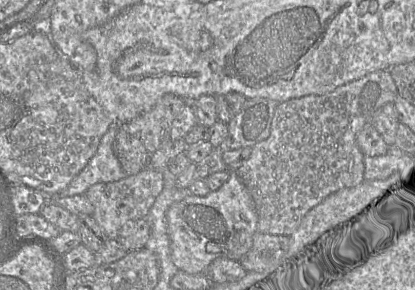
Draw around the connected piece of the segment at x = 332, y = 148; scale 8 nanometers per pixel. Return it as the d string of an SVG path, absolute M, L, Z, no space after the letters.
M376 71L358 80L336 88L324 95L309 95L301 98L290 99L280 103L274 113L271 132L268 138L252 147L252 153L248 160L236 171L237 176L249 191L258 215L258 232L277 236L294 236L305 215L325 198L345 188L355 188L364 183L365 155L357 144L357 135L367 125L371 124L377 112L386 104L394 104L399 95L396 84L390 71Z

